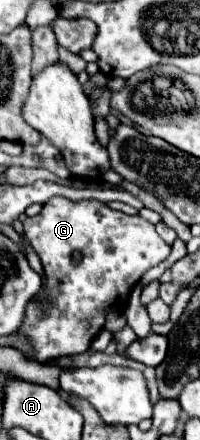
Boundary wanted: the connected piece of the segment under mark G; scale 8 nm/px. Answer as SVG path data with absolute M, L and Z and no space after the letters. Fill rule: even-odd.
M61 196L51 198L43 204L43 210L27 218L23 226L29 244L41 258L51 300L51 312L47 314L41 314L41 310L29 302L21 326L21 332L33 338L33 356L37 362L85 352L89 342L103 328L105 316L109 312L123 314L133 286L147 270L161 264L171 254L171 246L145 218L111 210L99 200L73 202ZM75 250L83 254L79 264L71 262Z

